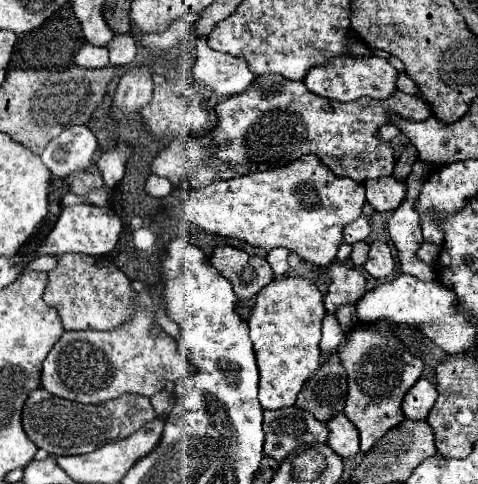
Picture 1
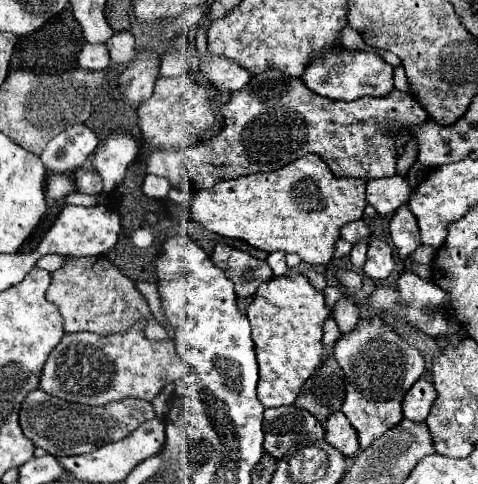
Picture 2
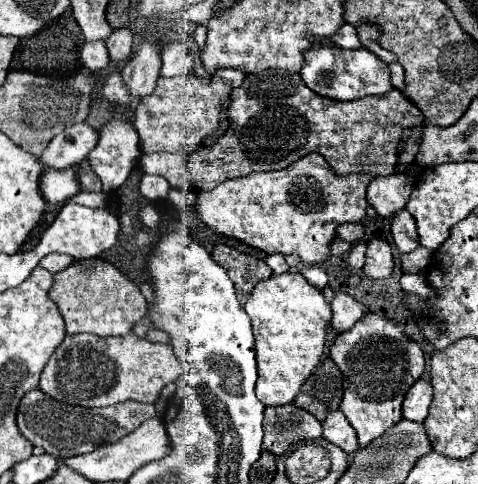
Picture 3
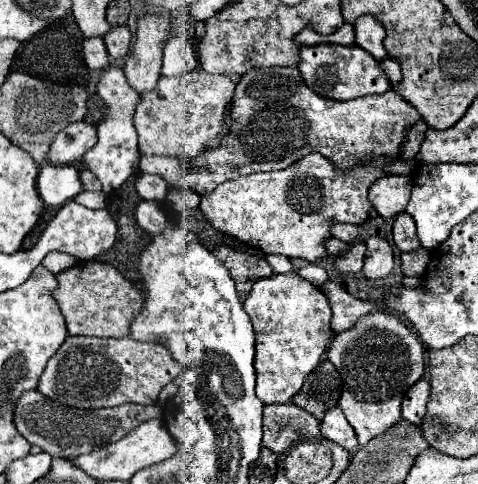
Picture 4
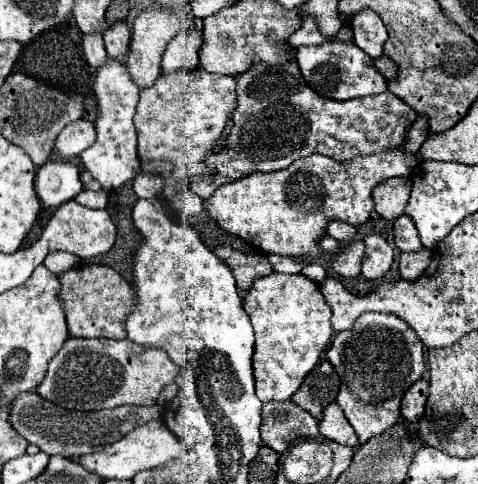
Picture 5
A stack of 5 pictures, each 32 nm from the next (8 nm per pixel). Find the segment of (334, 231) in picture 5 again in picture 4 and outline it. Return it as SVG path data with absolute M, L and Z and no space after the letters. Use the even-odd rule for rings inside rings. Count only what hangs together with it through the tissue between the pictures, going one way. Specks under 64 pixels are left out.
M336 222L332 224L330 228L330 234L346 244L352 244L356 242L356 238L360 236L360 226L354 226L354 224L342 224L342 222Z

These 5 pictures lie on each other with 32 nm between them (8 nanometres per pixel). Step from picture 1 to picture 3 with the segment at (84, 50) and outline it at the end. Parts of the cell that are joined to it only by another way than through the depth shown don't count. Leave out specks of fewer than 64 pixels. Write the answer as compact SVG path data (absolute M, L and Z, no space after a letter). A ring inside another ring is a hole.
M102 40L86 42L84 48L82 48L82 56L80 58L82 58L82 64L88 70L102 70L102 68L108 68L108 64L110 64L108 50L106 50L106 44Z

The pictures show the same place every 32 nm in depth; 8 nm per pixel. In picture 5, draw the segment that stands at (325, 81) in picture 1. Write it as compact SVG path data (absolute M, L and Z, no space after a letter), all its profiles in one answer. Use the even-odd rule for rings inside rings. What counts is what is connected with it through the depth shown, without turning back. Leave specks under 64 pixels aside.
M330 40L320 46L300 46L296 50L296 60L308 86L324 98L352 100L358 96L368 96L386 90L386 78L372 66L372 58L364 50L360 50L354 40Z

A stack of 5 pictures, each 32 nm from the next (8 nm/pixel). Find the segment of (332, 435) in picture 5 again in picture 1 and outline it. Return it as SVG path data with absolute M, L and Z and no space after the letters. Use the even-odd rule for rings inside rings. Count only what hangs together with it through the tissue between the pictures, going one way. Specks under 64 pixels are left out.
M342 412L332 416L326 422L326 426L328 426L328 446L332 446L332 450L336 450L344 460L354 460L360 454L356 426Z

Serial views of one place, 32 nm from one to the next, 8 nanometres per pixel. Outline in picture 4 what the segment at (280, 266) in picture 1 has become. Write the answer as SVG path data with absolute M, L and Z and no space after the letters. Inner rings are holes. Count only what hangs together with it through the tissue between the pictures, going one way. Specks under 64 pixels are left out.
M272 254L272 256L266 256L266 260L268 260L268 264L272 266L272 270L276 274L280 274L280 272L296 272L296 266L286 256Z

